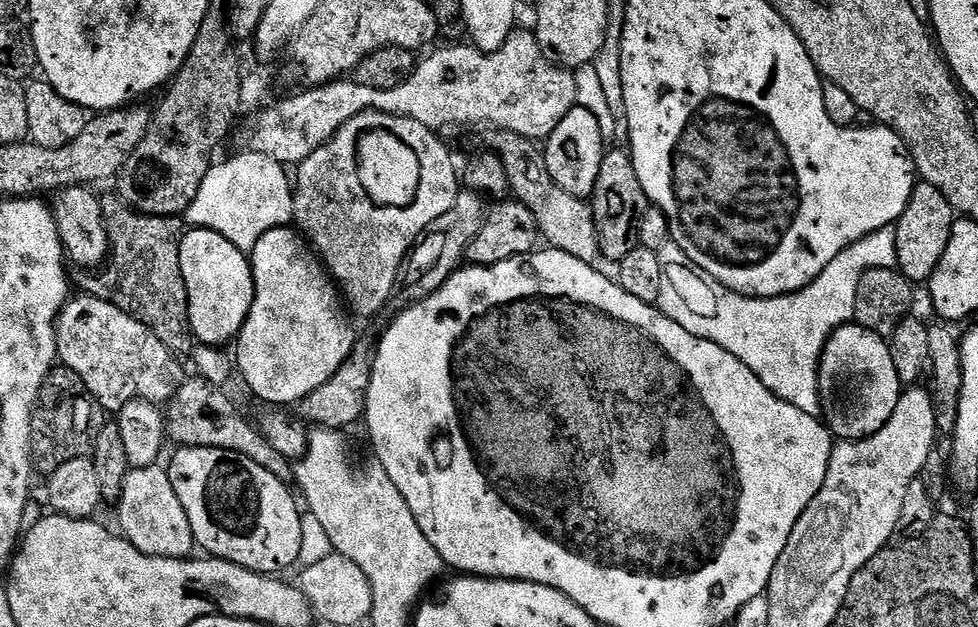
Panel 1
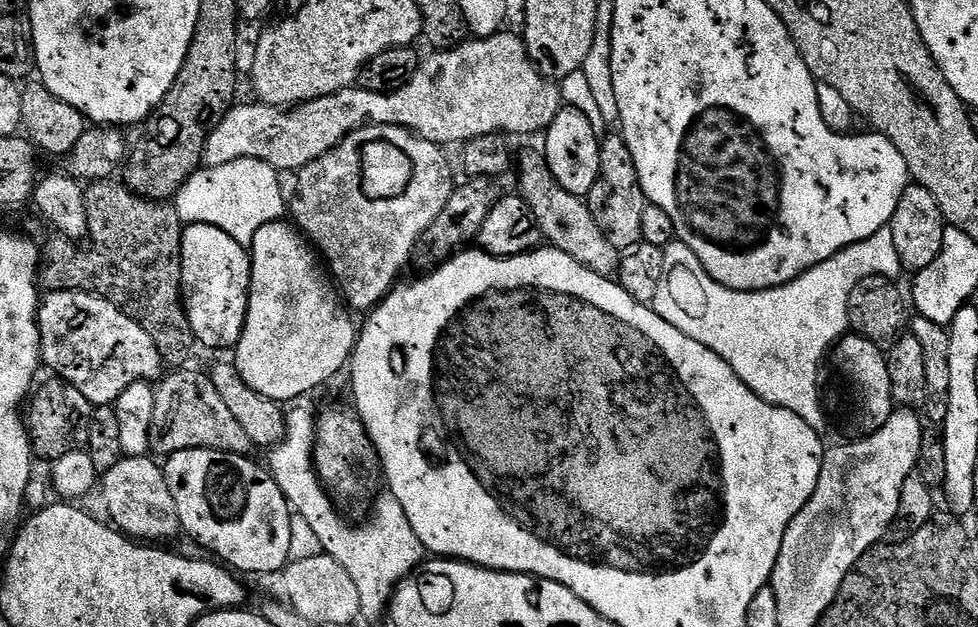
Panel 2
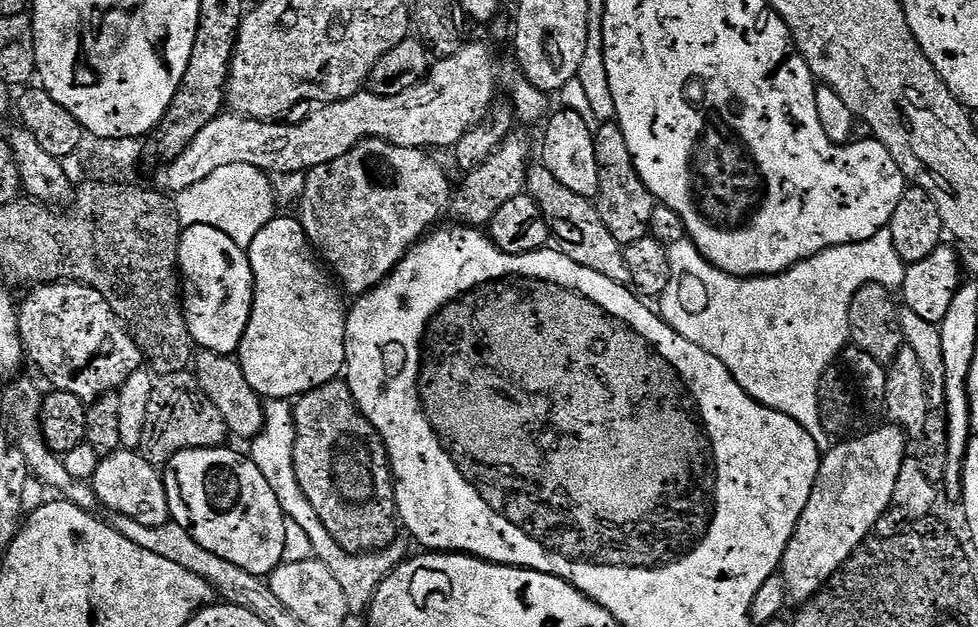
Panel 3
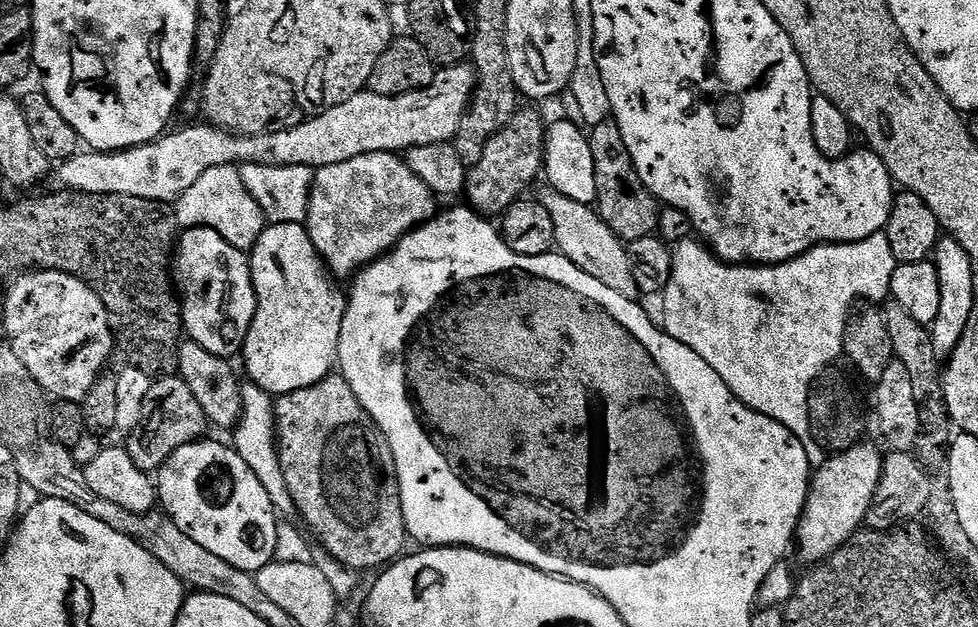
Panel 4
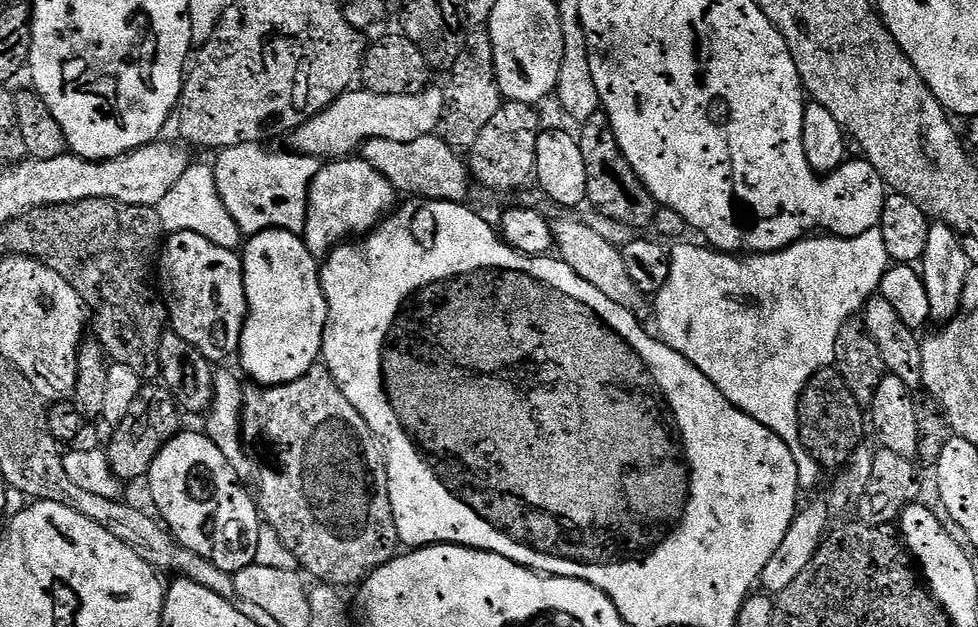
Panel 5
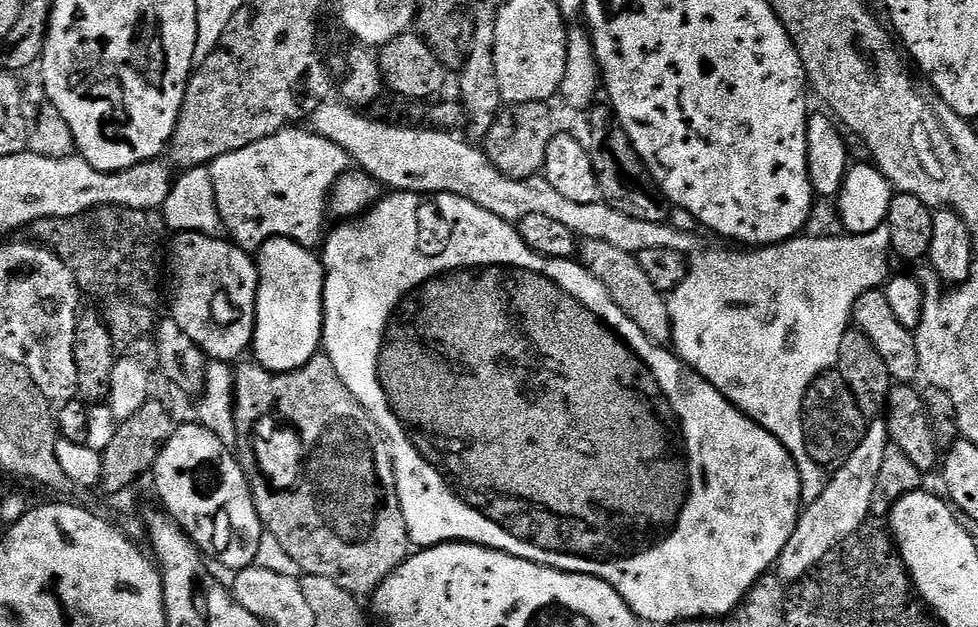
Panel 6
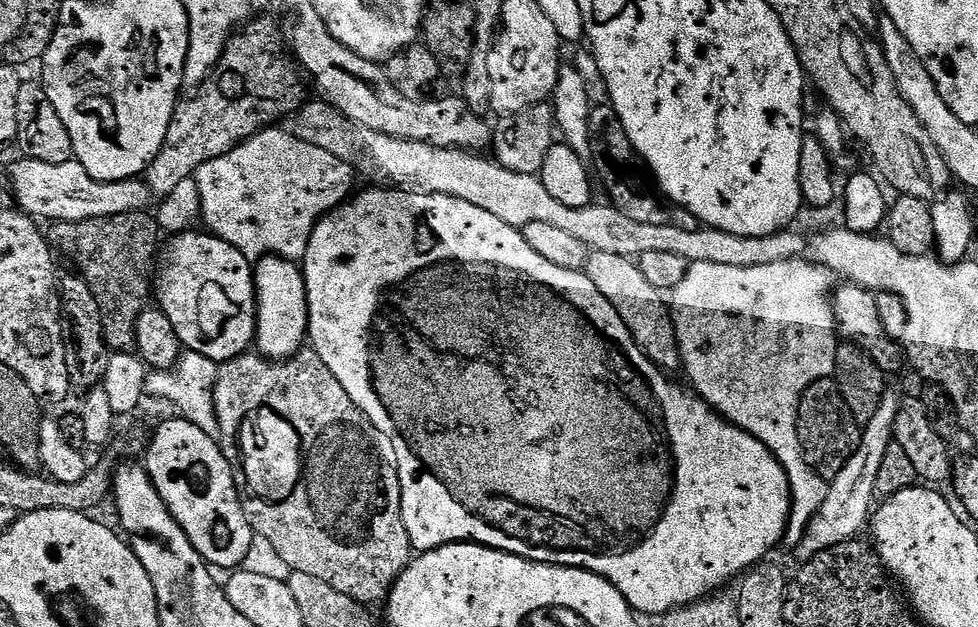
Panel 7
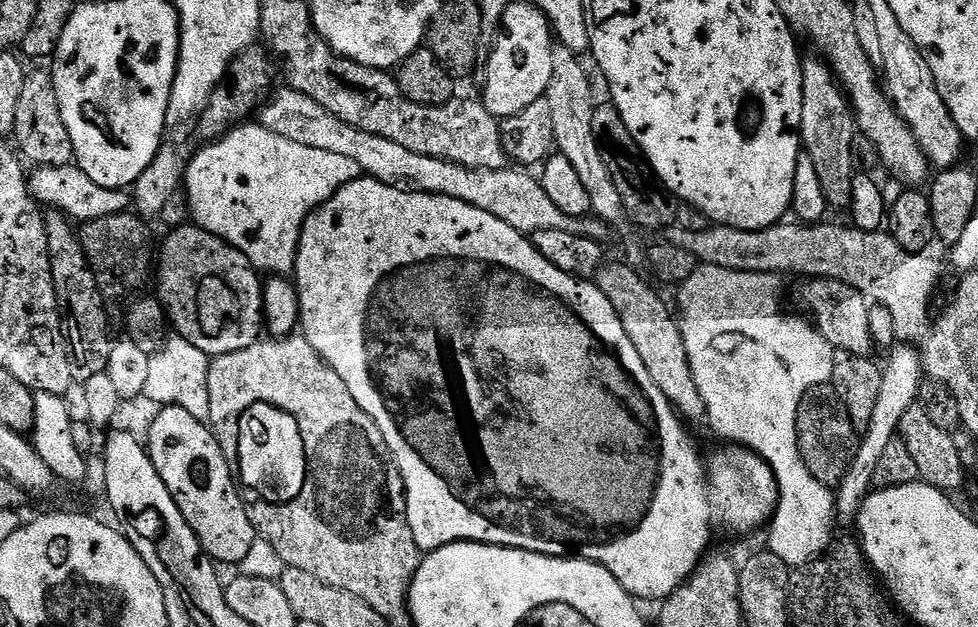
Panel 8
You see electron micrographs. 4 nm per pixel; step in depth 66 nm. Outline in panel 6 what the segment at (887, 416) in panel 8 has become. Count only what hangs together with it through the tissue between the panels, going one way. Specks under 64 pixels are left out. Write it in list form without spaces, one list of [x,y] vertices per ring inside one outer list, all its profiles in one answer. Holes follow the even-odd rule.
[[[876,418],[864,429],[864,437],[859,446],[850,454],[845,464],[831,473],[824,489],[801,511],[800,521],[796,524],[794,534],[790,534],[790,542],[782,546],[782,554],[774,565],[775,575],[785,582],[801,580],[830,550],[834,550],[846,538],[869,523],[872,516],[872,499],[874,498],[874,482],[878,478],[878,470],[882,466],[885,450],[890,447],[888,425],[883,419]]]

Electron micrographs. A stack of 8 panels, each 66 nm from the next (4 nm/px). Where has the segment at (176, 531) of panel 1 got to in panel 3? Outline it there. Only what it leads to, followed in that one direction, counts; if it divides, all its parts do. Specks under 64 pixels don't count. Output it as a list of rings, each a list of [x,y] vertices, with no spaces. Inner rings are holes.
[[[121,450],[103,457],[97,472],[90,479],[90,487],[96,499],[109,508],[109,513],[134,518],[142,526],[162,526],[169,523],[170,506],[166,498],[166,486],[161,469],[151,465],[136,450]]]

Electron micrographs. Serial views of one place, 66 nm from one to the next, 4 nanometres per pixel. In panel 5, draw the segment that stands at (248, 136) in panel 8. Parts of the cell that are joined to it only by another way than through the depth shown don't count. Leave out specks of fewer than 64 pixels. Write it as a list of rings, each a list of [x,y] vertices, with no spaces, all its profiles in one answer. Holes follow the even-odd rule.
[[[263,143],[243,144],[225,148],[214,164],[214,175],[220,187],[220,196],[230,210],[241,233],[255,234],[269,228],[284,228],[299,233],[308,222],[308,198],[312,183],[322,167],[315,156],[304,156],[301,152],[275,152],[264,148]]]

